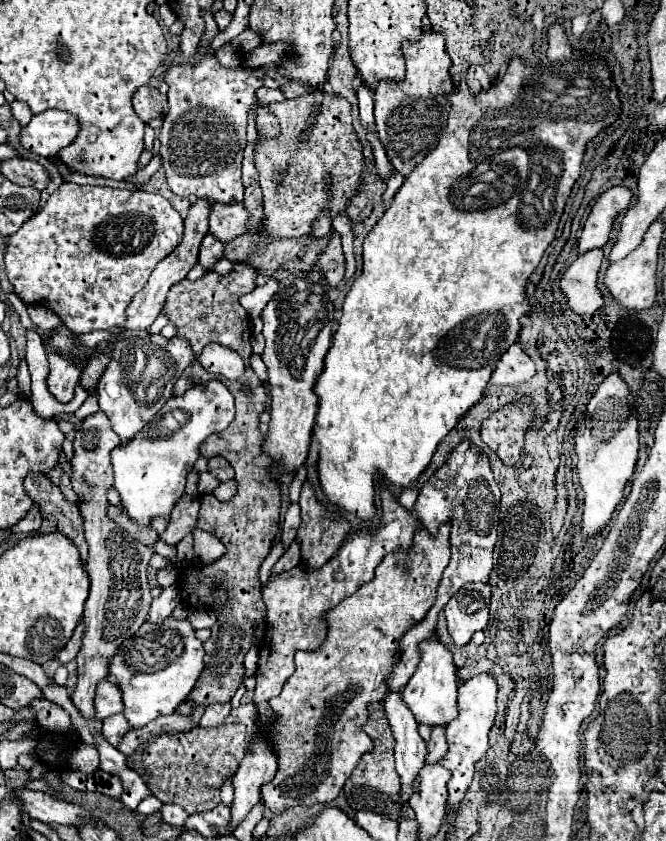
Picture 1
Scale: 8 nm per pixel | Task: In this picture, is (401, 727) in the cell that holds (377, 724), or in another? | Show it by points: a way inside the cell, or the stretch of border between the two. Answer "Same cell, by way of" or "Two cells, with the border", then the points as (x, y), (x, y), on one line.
Two cells, with the border (383, 701), (385, 715), (390, 723), (395, 740), (395, 769), (402, 781), (401, 795), (403, 801), (409, 801)

